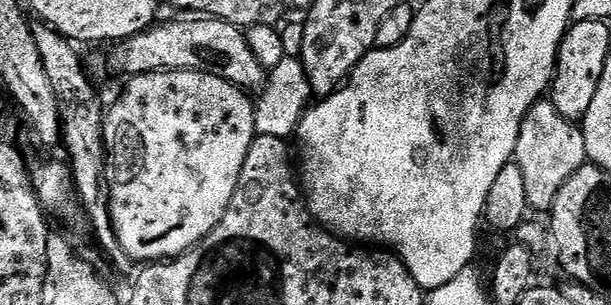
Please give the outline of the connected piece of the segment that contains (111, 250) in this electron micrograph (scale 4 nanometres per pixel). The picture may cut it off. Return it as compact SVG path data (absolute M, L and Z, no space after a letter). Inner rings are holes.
M37 21L32 28L34 44L38 44L38 56L42 56L42 68L46 68L46 77L50 80L50 88L54 88L54 96L60 109L60 137L62 150L68 153L67 161L72 171L72 185L75 197L80 198L80 206L96 233L96 242L104 249L104 254L121 270L131 275L134 267L133 258L126 248L118 244L118 236L114 232L112 213L110 212L110 196L106 180L106 152L104 151L104 115L105 103L100 103L96 90L92 87L85 59L69 39L61 35L53 26Z

